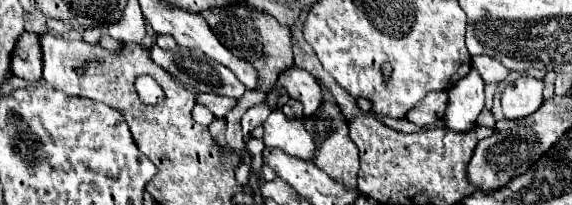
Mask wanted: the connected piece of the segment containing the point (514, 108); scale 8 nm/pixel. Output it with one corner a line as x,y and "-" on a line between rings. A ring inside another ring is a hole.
522,76
514,84
506,86
500,98
504,116
514,120
534,114
544,102
542,90
544,90
544,80
536,80
530,76

